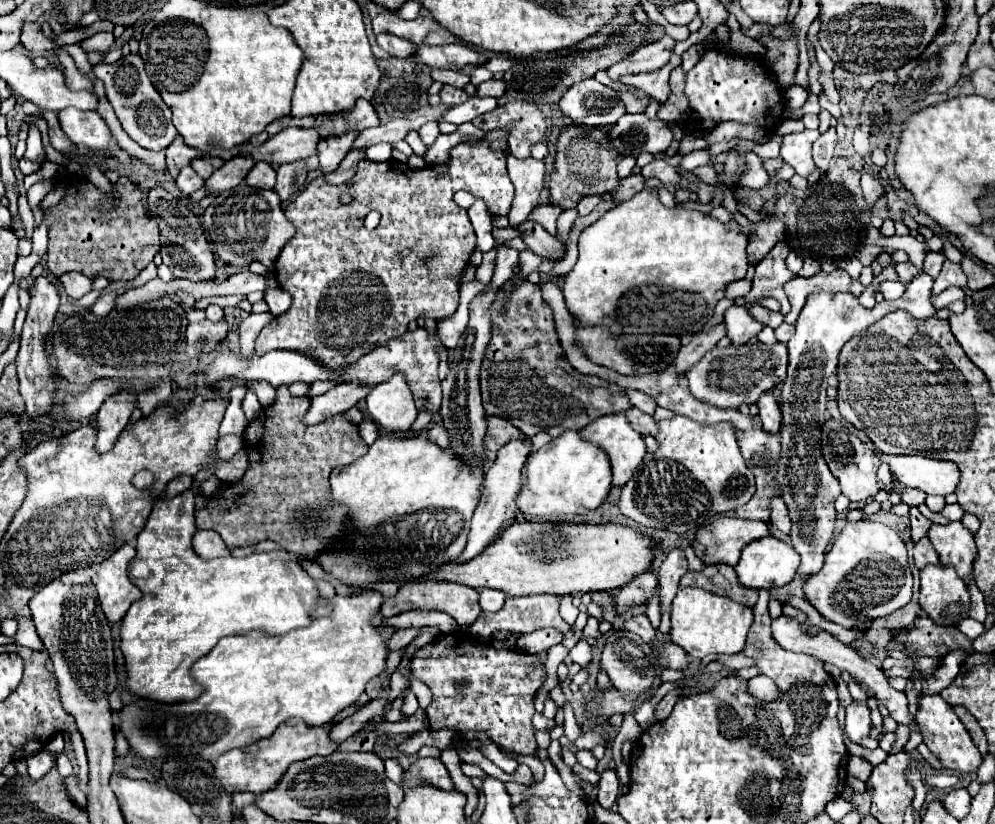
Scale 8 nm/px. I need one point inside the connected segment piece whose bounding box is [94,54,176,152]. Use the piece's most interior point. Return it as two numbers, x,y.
145,118

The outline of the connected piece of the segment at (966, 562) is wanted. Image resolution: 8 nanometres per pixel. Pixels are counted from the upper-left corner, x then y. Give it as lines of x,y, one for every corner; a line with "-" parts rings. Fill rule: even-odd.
950,522
948,526
932,524
928,536
940,556
940,564
952,566
956,574
964,580
964,584
970,584
972,564
978,556
978,548
970,530
964,528
962,522

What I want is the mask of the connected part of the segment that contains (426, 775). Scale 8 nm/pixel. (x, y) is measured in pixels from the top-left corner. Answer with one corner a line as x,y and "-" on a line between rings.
418,758
404,772
404,780
408,782
410,788
414,786
414,782
428,782
440,790
452,790
454,788
446,766
438,758

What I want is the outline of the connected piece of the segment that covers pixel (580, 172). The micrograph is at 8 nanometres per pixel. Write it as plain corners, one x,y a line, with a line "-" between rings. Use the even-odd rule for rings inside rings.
568,122
560,130
558,142
556,142
554,172
550,174
550,182
548,182
548,202
552,206
558,206
562,210
576,208
576,204
584,196
610,194
612,190
616,190
620,186
620,178
616,172
620,154
616,150
612,150
608,134
610,132
604,128
588,128
588,126
576,124
576,122
-
586,150
596,150
598,160
592,162
592,156
586,156

